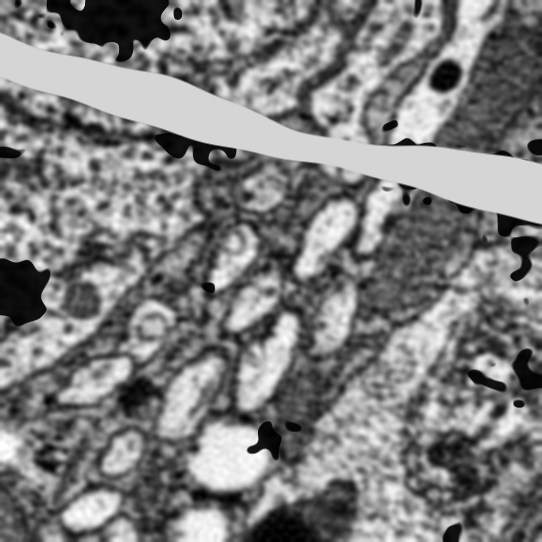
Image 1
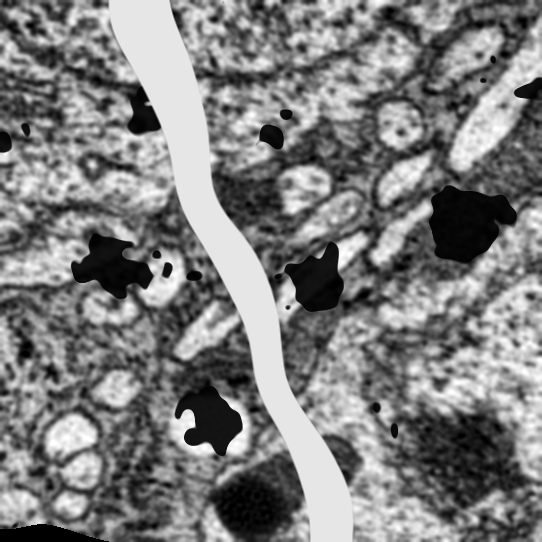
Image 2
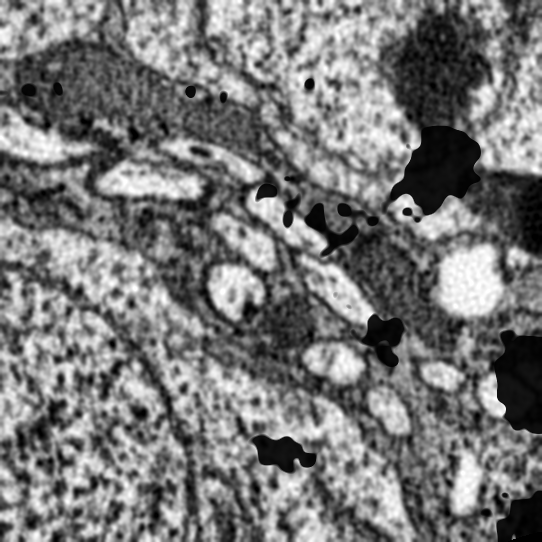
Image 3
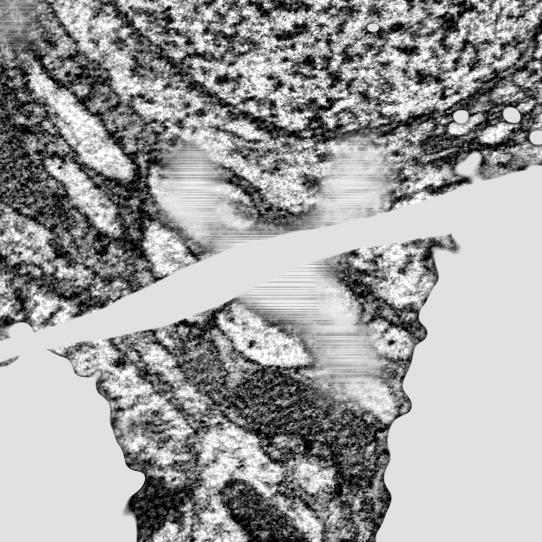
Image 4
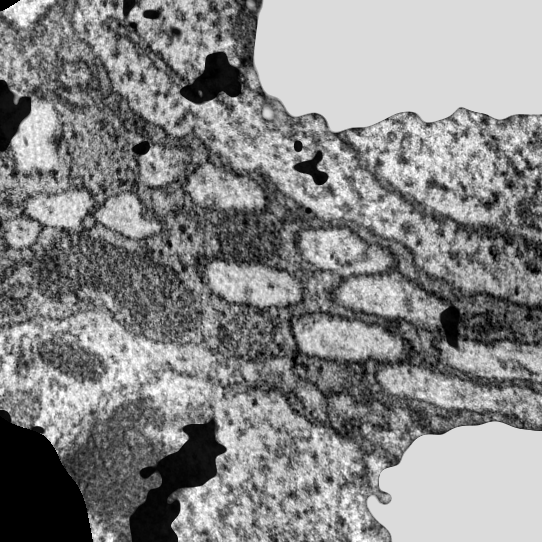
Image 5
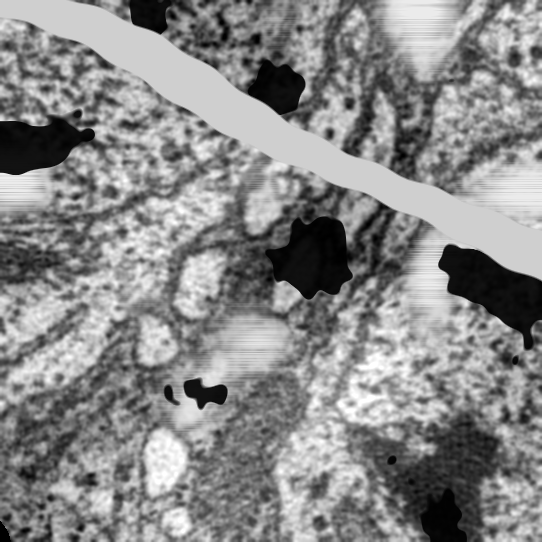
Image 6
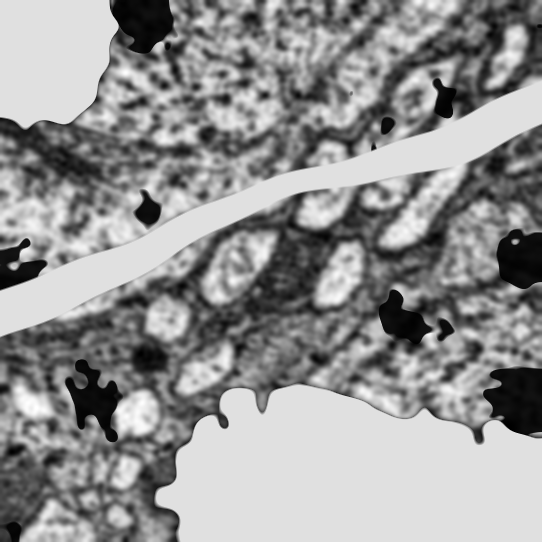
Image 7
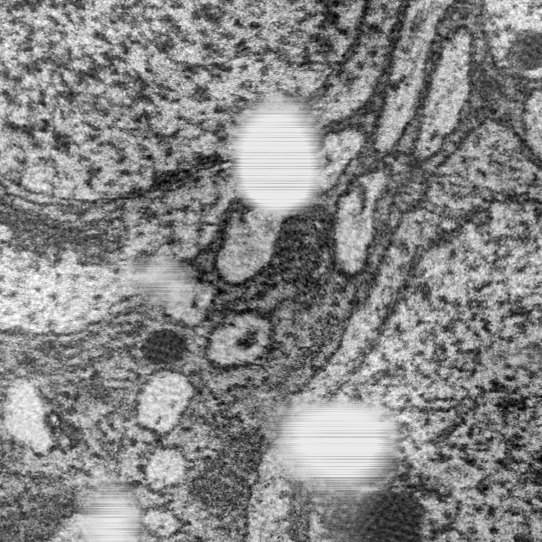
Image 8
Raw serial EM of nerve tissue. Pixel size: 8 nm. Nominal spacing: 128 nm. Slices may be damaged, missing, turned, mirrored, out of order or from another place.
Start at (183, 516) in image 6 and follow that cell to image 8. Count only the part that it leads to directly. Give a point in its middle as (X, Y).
(166, 467)

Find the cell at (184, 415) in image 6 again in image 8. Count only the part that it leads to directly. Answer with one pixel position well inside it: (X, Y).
(238, 343)

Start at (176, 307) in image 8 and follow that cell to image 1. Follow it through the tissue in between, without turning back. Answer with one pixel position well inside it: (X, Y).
(95, 380)

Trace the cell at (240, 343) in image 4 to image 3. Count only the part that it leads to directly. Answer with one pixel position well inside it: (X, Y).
(333, 284)

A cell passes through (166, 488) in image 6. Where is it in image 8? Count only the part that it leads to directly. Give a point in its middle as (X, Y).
(163, 399)

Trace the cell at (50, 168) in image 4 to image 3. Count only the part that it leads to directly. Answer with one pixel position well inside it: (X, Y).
(200, 152)

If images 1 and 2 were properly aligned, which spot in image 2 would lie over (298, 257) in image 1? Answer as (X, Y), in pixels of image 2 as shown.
(352, 207)

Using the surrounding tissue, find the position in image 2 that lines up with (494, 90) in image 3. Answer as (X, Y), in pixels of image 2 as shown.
(420, 508)

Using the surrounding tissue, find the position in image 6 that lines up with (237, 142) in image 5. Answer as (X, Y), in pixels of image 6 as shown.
(144, 282)

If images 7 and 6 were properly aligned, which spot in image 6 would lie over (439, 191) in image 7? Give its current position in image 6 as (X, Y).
(390, 84)

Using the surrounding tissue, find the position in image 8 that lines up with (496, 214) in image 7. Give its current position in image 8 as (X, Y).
(486, 153)

